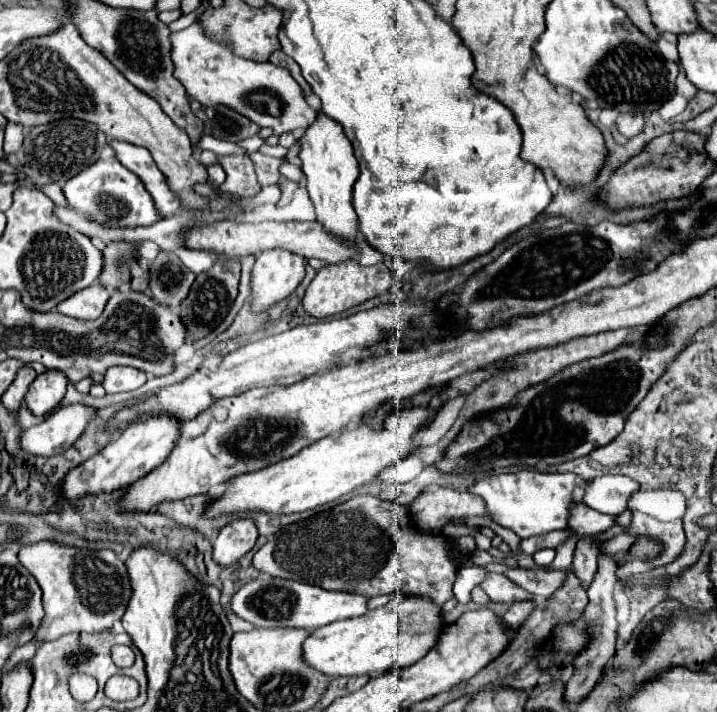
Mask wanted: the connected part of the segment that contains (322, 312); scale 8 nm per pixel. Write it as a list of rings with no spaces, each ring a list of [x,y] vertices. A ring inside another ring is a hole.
[[[354,260],[330,264],[330,266],[324,266],[322,270],[318,270],[318,274],[314,276],[314,280],[310,282],[310,286],[306,290],[302,304],[310,316],[316,316],[316,318],[334,316],[334,314],[340,314],[352,306],[362,304],[364,300],[378,296],[380,292],[386,292],[392,286],[392,280],[394,280],[392,270],[384,264],[364,266],[364,268],[362,268],[362,264],[358,264]]]

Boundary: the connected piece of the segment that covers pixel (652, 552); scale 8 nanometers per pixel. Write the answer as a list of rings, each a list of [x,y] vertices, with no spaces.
[[[640,538],[632,548],[630,548],[630,552],[620,560],[620,566],[624,566],[626,562],[632,562],[632,560],[648,560],[648,558],[654,558],[654,556],[658,556],[658,552],[660,552],[660,544],[658,542],[648,542],[646,538]]]

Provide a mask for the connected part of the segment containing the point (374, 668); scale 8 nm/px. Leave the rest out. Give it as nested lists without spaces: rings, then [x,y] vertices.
[[[396,594],[382,608],[314,630],[304,642],[304,658],[312,668],[328,676],[378,676],[390,668],[406,668],[424,658],[424,654],[436,646],[442,628],[444,612],[436,602]]]

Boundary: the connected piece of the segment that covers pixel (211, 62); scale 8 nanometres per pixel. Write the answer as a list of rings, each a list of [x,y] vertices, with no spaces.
[[[200,24],[172,34],[172,62],[176,80],[182,82],[192,100],[198,100],[206,108],[228,106],[260,128],[272,128],[274,134],[304,130],[316,120],[318,112],[306,104],[298,82],[286,68],[234,56],[230,48],[206,38]]]

